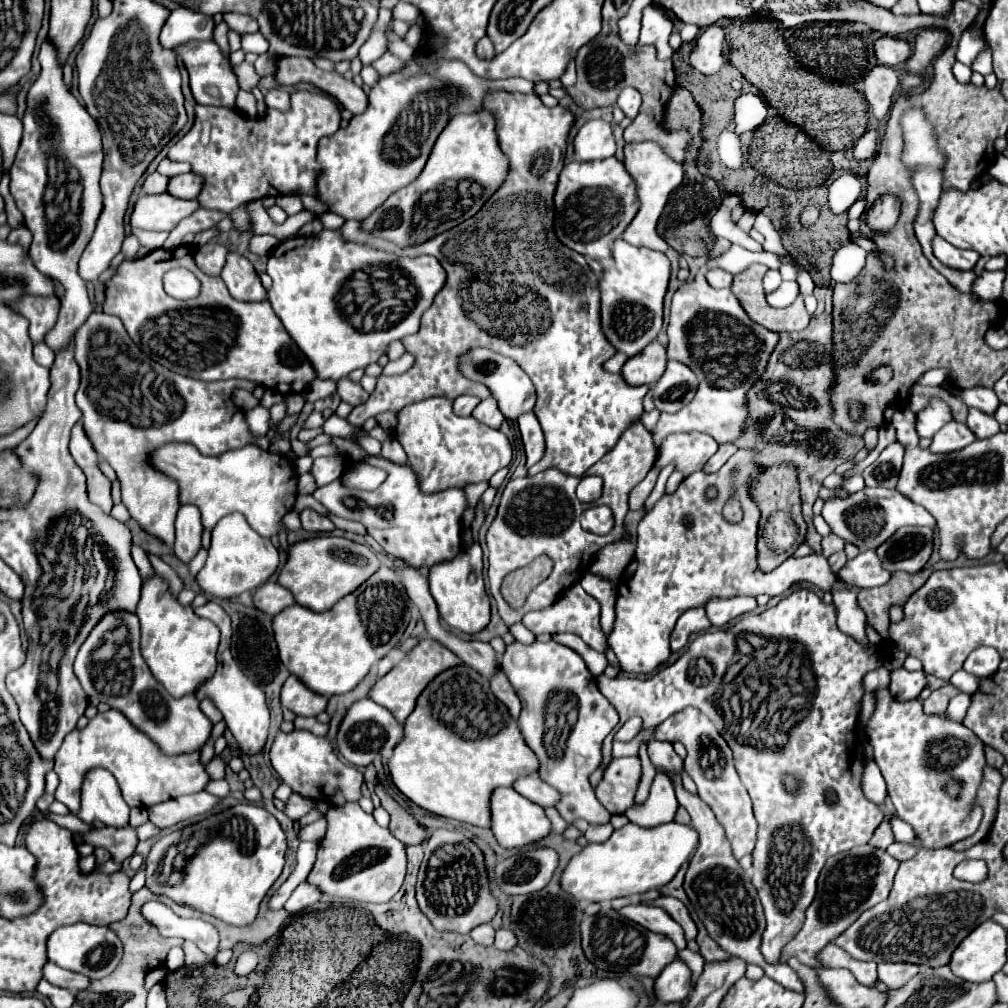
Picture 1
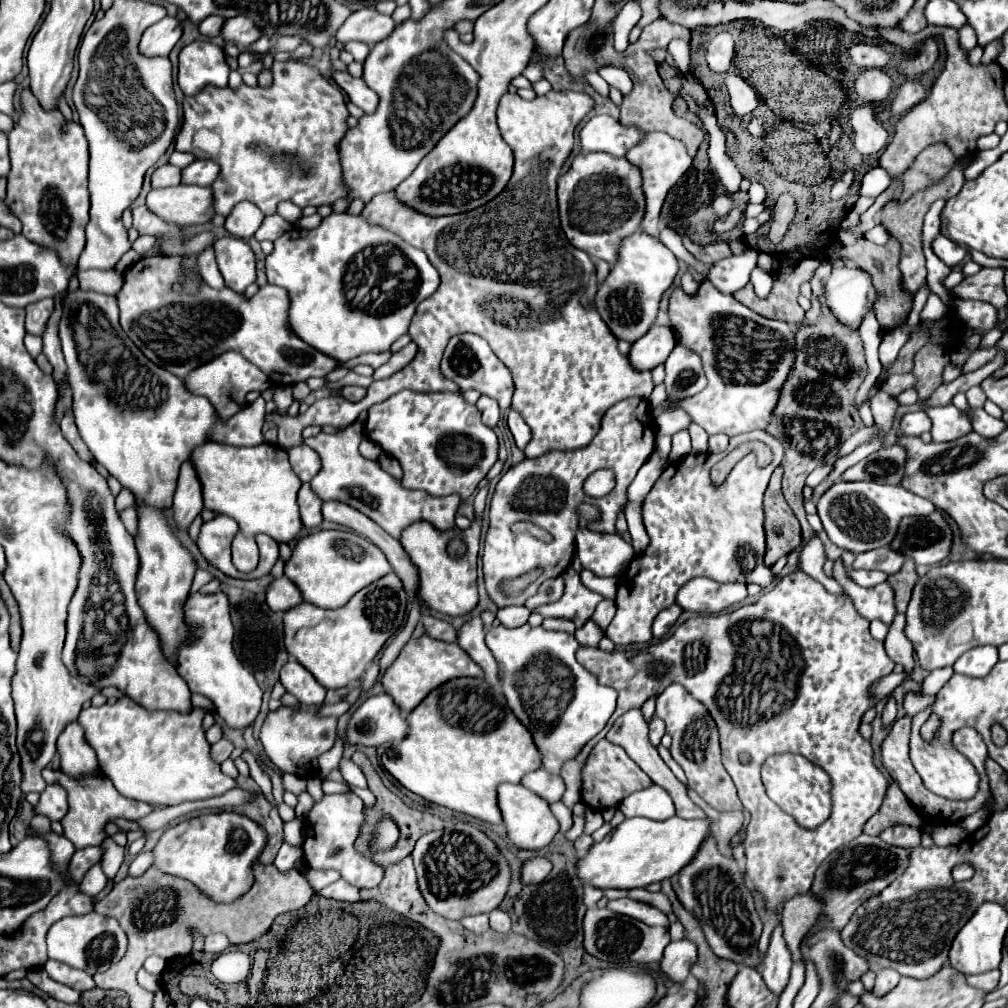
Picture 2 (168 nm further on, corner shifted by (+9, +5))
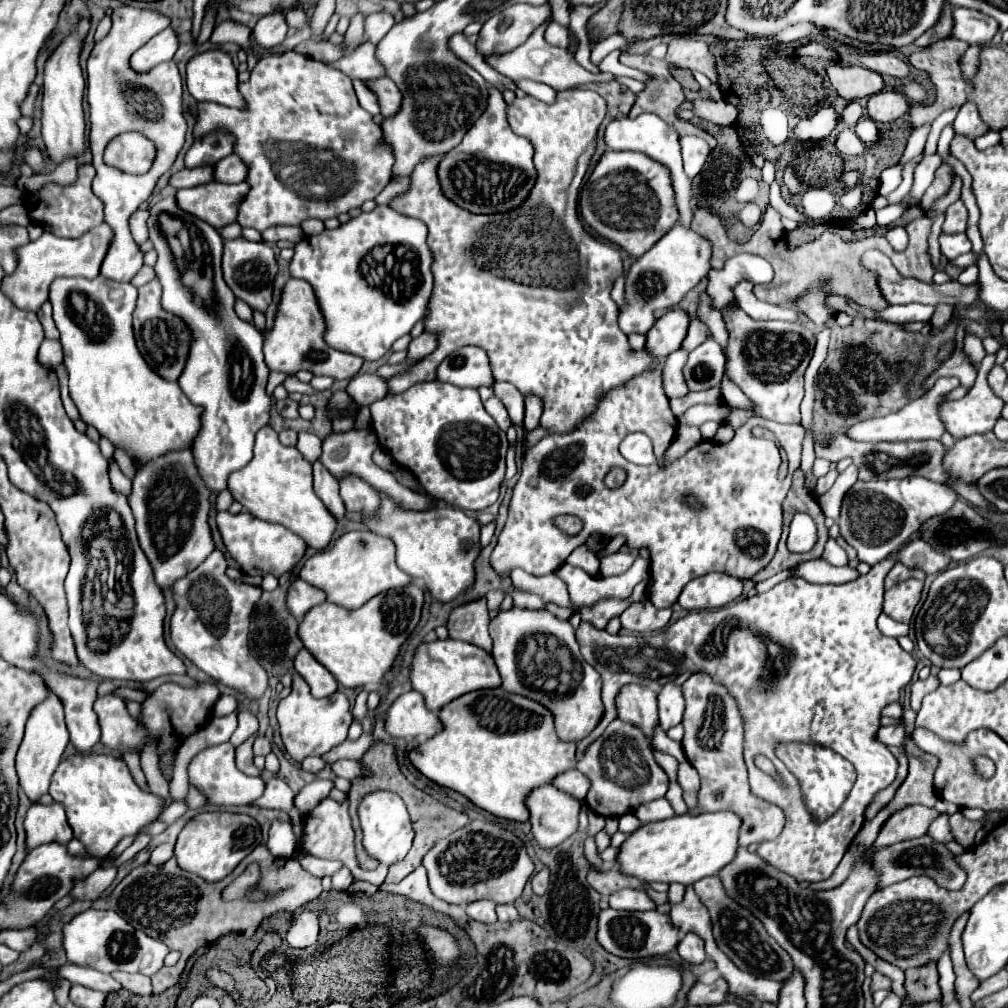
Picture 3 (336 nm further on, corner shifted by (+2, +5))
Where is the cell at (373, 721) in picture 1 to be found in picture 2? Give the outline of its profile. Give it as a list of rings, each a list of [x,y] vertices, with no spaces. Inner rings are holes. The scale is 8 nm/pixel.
[[[375,694],[351,714],[345,740],[351,746],[381,746],[407,736],[405,716],[387,694]]]

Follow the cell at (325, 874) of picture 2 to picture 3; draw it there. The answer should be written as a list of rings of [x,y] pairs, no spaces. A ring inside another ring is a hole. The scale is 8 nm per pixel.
[[[342,868],[340,872],[336,872],[332,876],[332,886],[338,888],[338,890],[348,890],[348,886],[352,884],[352,874],[348,868]]]

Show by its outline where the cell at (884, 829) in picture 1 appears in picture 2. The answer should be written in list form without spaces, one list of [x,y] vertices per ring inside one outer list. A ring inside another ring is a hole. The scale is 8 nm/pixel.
[[[891,784],[879,812],[875,816],[871,816],[871,820],[865,824],[863,832],[869,836],[879,836],[879,832],[883,832],[889,826],[897,826],[897,824],[919,828],[923,824],[923,818],[915,812],[915,808],[911,808],[911,804],[907,804],[907,800],[899,792],[899,788],[895,788],[895,784]]]

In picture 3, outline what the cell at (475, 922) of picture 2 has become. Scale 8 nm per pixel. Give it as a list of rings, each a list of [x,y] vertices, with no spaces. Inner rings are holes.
[[[476,900],[476,902],[470,902],[466,904],[466,914],[472,918],[472,920],[478,920],[478,922],[496,922],[496,912],[494,912],[494,902],[492,900]]]

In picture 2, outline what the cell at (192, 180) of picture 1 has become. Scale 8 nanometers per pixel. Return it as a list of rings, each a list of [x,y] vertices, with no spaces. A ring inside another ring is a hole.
[[[195,160],[187,168],[181,170],[181,184],[195,184],[195,186],[211,186],[215,176],[219,174],[219,166],[211,160]]]

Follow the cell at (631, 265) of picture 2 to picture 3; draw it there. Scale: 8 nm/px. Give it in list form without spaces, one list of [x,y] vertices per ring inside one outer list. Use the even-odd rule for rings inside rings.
[[[674,226],[650,252],[640,256],[626,274],[626,308],[620,312],[620,328],[626,334],[646,334],[654,326],[654,310],[676,306],[710,272],[712,242],[690,226]]]

